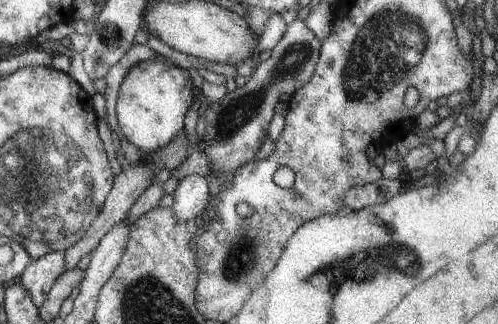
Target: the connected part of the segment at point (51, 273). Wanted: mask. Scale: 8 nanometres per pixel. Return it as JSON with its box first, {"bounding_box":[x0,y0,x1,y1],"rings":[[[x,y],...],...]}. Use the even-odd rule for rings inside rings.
{"bounding_box":[17,251,65,308],"rings":[[[54,251],[37,259],[31,259],[17,281],[32,297],[39,308],[48,298],[49,290],[56,279],[65,271],[65,256],[62,251]]]}

